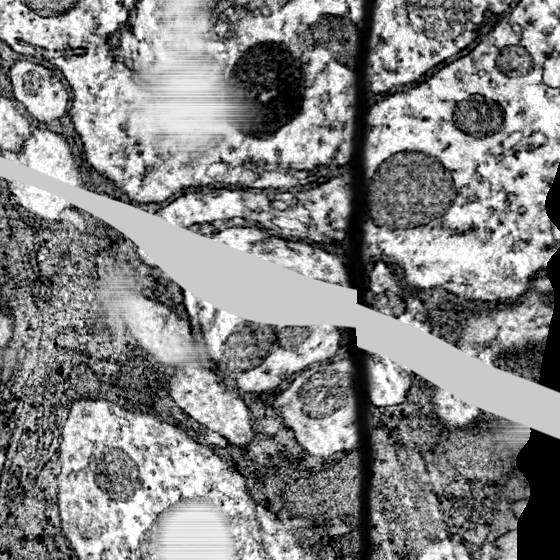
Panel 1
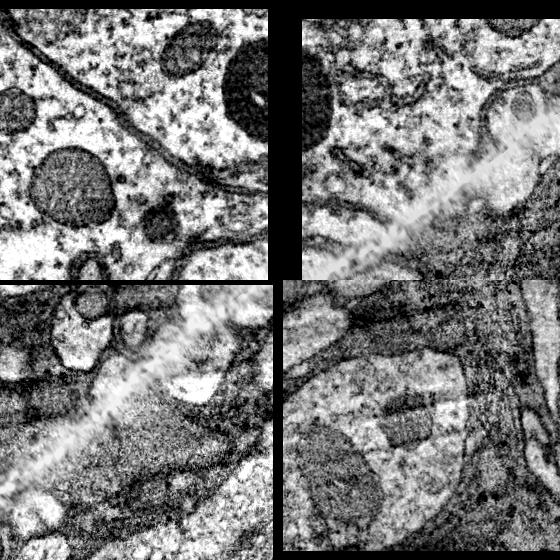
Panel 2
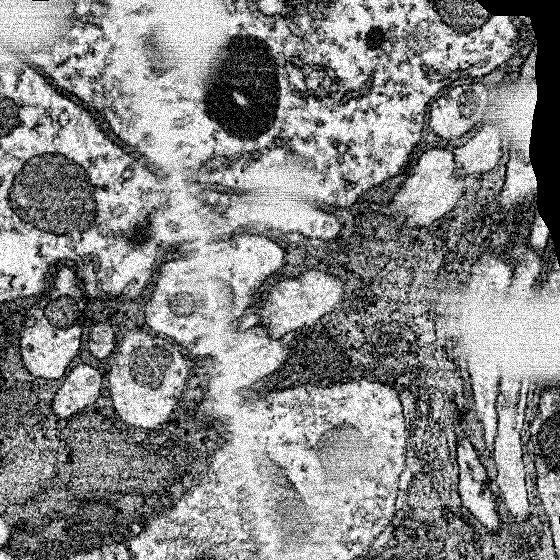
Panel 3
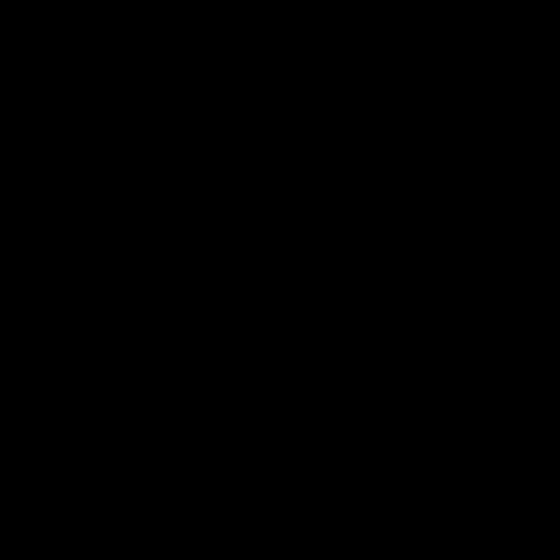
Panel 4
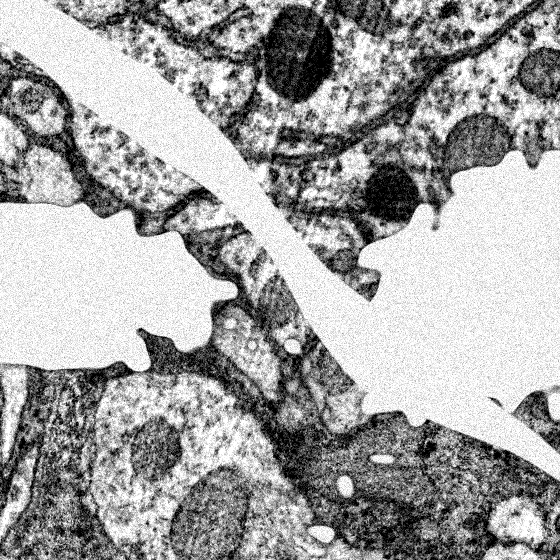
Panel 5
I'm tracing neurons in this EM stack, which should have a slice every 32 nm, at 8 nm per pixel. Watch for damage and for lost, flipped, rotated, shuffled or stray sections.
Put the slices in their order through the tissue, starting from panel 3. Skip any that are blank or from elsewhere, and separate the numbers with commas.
3, 2, 1, 5

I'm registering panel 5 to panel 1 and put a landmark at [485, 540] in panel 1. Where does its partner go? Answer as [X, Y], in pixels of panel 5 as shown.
[553, 494]

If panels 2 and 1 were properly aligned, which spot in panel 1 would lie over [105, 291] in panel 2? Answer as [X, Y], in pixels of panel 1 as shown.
[374, 294]

